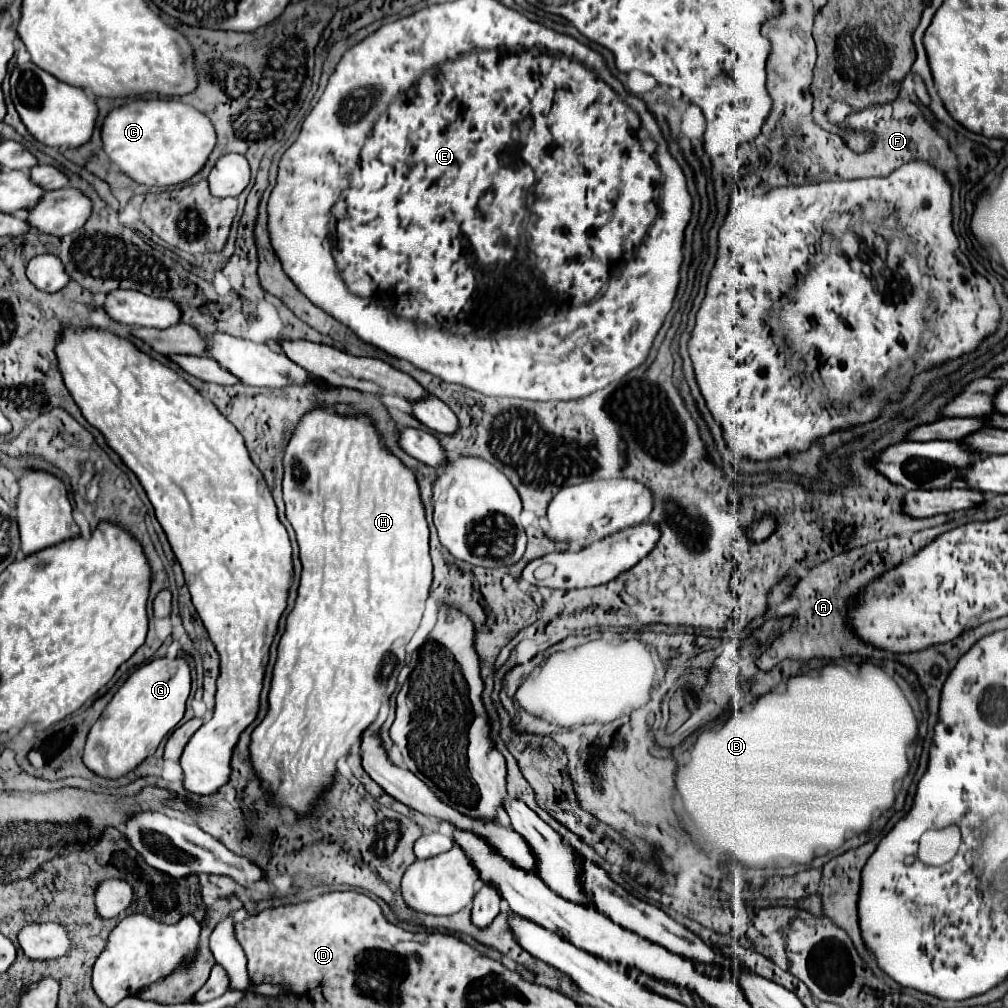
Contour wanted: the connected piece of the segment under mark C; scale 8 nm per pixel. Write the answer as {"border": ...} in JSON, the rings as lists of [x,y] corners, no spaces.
{"border":[[[137,99],[113,109],[103,123],[103,151],[125,175],[147,187],[181,185],[193,179],[215,149],[211,121],[191,105],[167,99]]]}

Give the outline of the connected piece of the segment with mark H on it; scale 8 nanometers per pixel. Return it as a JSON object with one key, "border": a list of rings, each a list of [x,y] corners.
{"border":[[[317,407],[301,415],[283,451],[283,501],[287,507],[287,519],[297,535],[303,573],[301,573],[301,585],[299,585],[295,609],[287,617],[287,629],[277,647],[277,663],[273,669],[273,681],[269,691],[269,711],[263,723],[255,727],[249,749],[255,771],[271,789],[269,791],[271,799],[277,805],[289,807],[301,815],[307,813],[315,805],[315,799],[319,799],[321,793],[333,783],[333,775],[337,771],[337,759],[349,753],[351,743],[361,741],[361,733],[377,719],[381,703],[387,701],[389,695],[395,691],[401,659],[405,657],[405,645],[411,641],[413,633],[421,623],[433,579],[433,565],[429,557],[429,527],[425,521],[425,507],[419,495],[415,473],[411,473],[403,461],[399,461],[393,453],[389,453],[379,443],[379,439],[381,437],[367,415],[335,415],[329,413],[325,407]]]}

